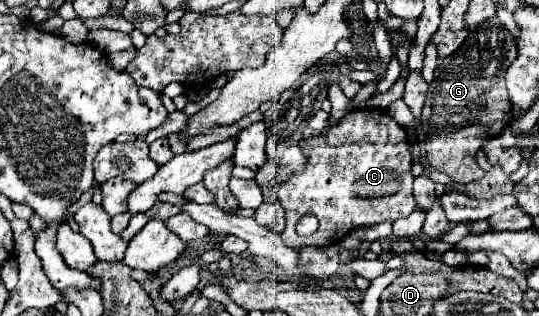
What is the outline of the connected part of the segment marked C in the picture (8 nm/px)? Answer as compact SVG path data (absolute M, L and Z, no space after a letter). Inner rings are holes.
M380 108L352 110L342 118L342 122L332 126L328 134L310 136L308 140L300 142L300 148L304 148L308 156L308 168L302 174L290 178L280 196L280 202L286 210L286 230L282 232L284 244L296 250L304 246L328 246L332 242L342 240L342 236L346 236L354 228L372 226L386 220L394 222L398 218L410 216L410 212L416 208L416 202L412 200L414 178L410 174L412 166L410 166L406 130L386 110ZM302 214L314 214L320 220L320 228L312 236L296 234L294 226Z

